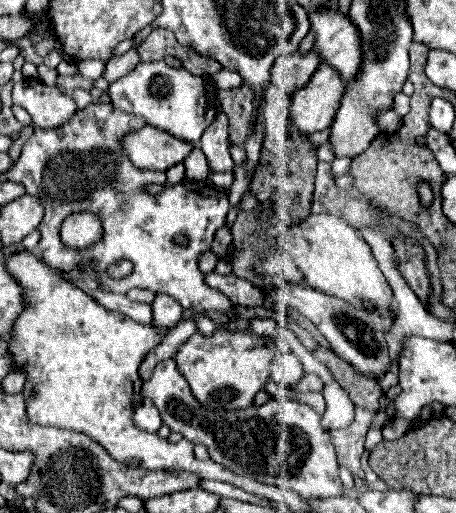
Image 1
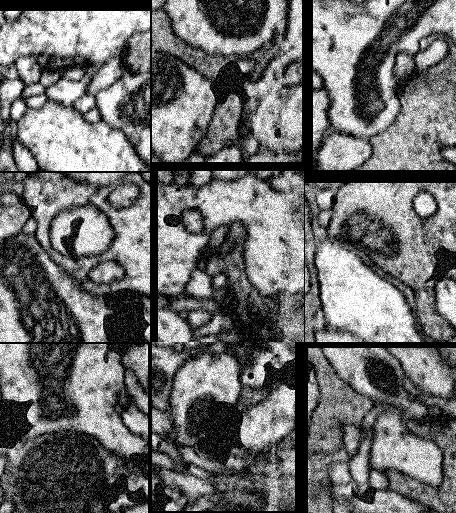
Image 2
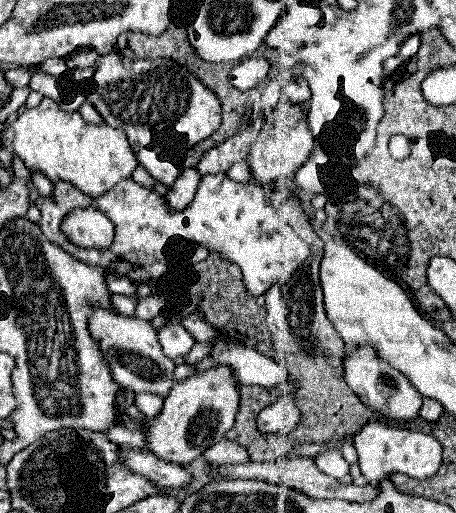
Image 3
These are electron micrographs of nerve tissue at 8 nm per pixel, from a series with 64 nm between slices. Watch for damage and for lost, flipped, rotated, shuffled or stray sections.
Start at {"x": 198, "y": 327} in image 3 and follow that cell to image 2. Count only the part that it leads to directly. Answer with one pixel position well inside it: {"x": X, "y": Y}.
{"x": 196, "y": 318}

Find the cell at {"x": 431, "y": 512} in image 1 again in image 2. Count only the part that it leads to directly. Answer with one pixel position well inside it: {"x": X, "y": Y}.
{"x": 391, "y": 505}

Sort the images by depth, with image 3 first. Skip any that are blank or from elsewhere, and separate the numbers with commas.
3, 2, 1

